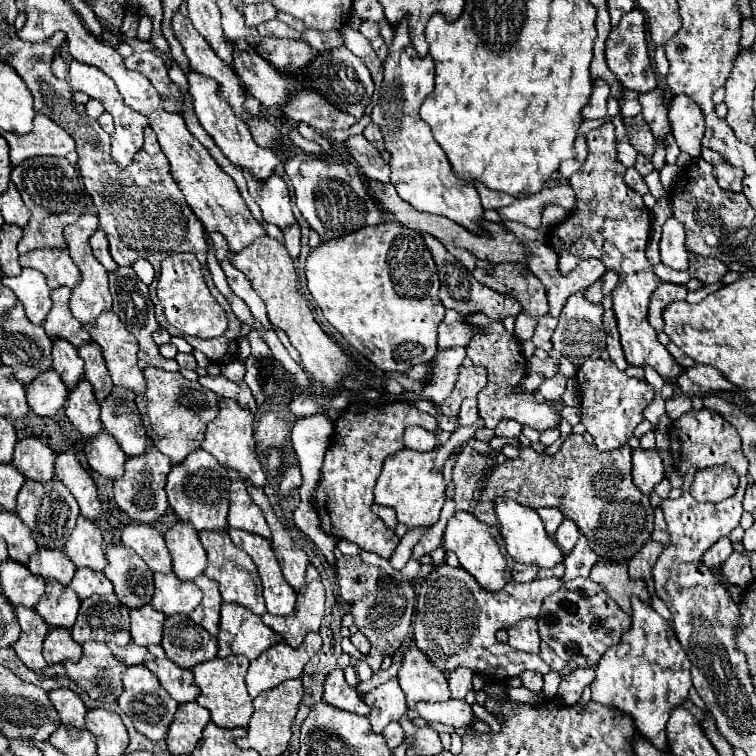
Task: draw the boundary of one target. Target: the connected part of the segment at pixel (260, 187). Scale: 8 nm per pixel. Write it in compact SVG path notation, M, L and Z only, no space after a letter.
M244 171L244 177L252 199L260 205L262 215L268 223L284 229L286 225L292 225L296 221L290 209L290 191L280 175L272 173L268 179L258 181L248 171Z

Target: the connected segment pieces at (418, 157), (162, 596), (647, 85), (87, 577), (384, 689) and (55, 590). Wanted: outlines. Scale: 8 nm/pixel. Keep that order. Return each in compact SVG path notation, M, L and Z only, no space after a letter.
M402 19L394 27L388 57L384 61L384 83L380 87L380 103L372 111L372 121L380 125L384 133L386 149L392 153L390 159L390 183L396 187L402 199L406 199L418 211L444 215L466 229L480 233L482 205L474 185L464 183L448 163L444 149L434 139L430 127L420 119L420 103L432 93L434 87L434 63L432 57L420 57L410 43L408 21Z
M154 573L154 597L152 597L152 607L164 615L176 615L176 613L192 613L198 603L202 601L202 591L194 583L180 581L174 573Z
M632 9L630 13L622 15L620 23L610 31L606 39L606 63L610 71L618 77L624 89L632 89L636 93L652 91L656 83L656 73L650 63L648 45L646 45L646 27L644 27L644 15L640 9Z
M78 569L70 587L76 591L80 599L88 599L92 595L108 595L112 593L112 583L104 573L92 569Z
M390 679L388 683L372 689L364 695L364 703L372 709L368 719L372 725L372 731L384 731L384 727L392 721L400 721L408 707L404 699L404 691L398 685L398 679Z
M46 581L46 593L36 605L36 613L50 625L70 629L76 621L80 609L80 599L70 587L64 587L56 581Z

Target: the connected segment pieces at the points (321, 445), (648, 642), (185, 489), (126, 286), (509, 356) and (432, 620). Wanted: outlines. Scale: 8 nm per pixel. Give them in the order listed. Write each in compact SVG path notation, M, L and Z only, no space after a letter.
M314 413L310 417L300 417L292 429L292 443L302 469L304 483L298 489L302 501L312 501L312 491L320 479L320 467L324 453L330 445L332 419L326 413Z
M632 595L632 625L626 633L622 633L617 646L610 647L598 661L596 679L590 685L592 699L630 715L636 723L636 729L650 739L656 749L666 751L666 721L670 711L684 703L690 687L690 661L670 623L648 603Z
M204 449L190 453L182 463L174 465L168 473L166 493L168 503L174 509L176 517L184 523L192 523L196 531L212 531L212 529L228 529L228 491L230 491L230 473L224 465L220 465L214 455Z
M118 267L116 271L108 273L108 281L110 281L110 291L114 297L114 313L120 317L120 321L126 325L126 329L138 339L138 367L146 369L148 365L152 367L160 367L160 369L168 369L168 371L180 371L176 359L166 359L160 355L158 345L152 339L152 333L160 327L156 317L154 317L154 303L150 301L150 293L148 293L148 285L142 283L136 277L136 271L132 267Z
M472 313L466 317L468 325L474 329L474 337L468 343L468 357L474 365L480 365L488 371L488 383L478 393L478 411L488 429L494 429L502 419L516 419L522 425L530 425L532 429L546 431L560 423L560 415L550 409L550 405L536 403L532 393L524 393L520 389L522 379L528 375L528 361L522 355L520 341L516 335L508 333L500 319L492 321L484 313Z
M440 563L432 569L432 573L422 581L420 591L418 591L418 617L414 621L414 639L416 645L426 651L428 659L432 659L432 663L436 663L436 667L440 667L440 671L450 673L456 667L468 667L474 673L484 673L488 679L492 681L502 681L514 675L520 675L522 671L530 669L530 671L538 671L538 673L548 673L550 667L548 663L544 663L538 655L530 655L524 651L516 651L510 645L502 645L496 641L496 631L498 629L506 629L510 625L514 625L516 621L524 619L524 617L538 617L540 605L544 601L546 595L558 591L562 585L562 579L558 577L548 577L548 579L534 579L528 583L516 583L510 581L506 583L500 591L486 591L478 585L478 581L464 569L464 567L450 567L448 563Z

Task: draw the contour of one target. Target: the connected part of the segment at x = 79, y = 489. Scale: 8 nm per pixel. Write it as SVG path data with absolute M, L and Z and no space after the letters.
M60 453L56 459L56 477L68 487L80 505L80 513L88 519L100 515L100 501L92 477L82 469L78 459L72 453Z

